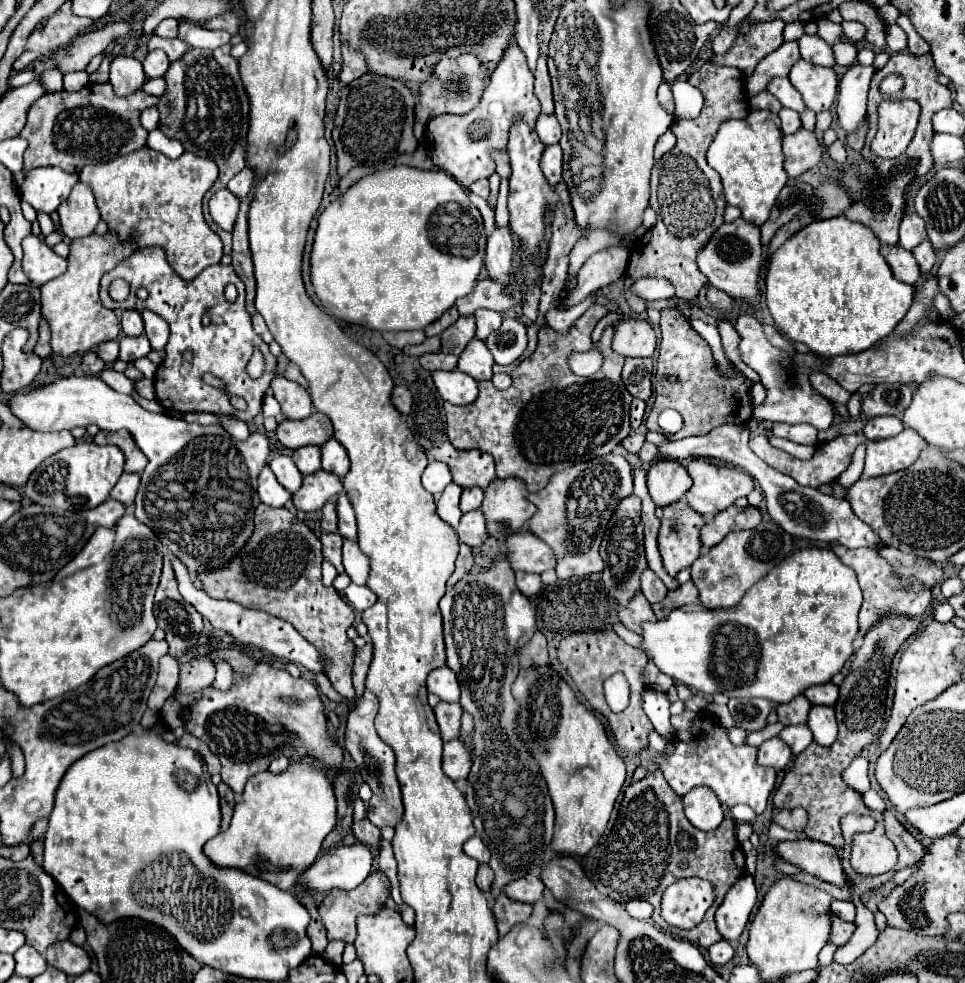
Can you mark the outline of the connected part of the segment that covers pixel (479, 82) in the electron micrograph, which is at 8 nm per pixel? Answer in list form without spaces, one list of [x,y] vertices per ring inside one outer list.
[[[463,53],[459,57],[447,57],[443,55],[441,61],[433,67],[427,81],[419,85],[417,105],[415,105],[415,121],[421,125],[427,125],[433,117],[453,113],[453,115],[465,115],[471,109],[475,109],[483,97],[483,91],[487,87],[489,75],[487,65],[483,65],[475,55]]]

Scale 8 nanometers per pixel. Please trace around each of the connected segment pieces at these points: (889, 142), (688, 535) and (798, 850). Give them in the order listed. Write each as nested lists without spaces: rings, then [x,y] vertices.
[[[911,99],[883,101],[879,105],[879,131],[871,143],[875,155],[899,157],[915,135],[919,119],[919,103]]]
[[[683,499],[663,507],[657,541],[663,567],[671,577],[675,577],[681,569],[687,569],[701,555],[699,531],[703,525],[703,515],[695,513],[695,509],[691,509],[691,505]]]
[[[813,839],[779,841],[775,845],[775,853],[787,863],[797,865],[821,881],[829,881],[837,887],[843,887],[847,883],[837,851],[827,843]]]

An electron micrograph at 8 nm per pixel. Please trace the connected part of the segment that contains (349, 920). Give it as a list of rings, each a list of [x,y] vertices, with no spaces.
[[[375,871],[359,885],[359,889],[351,889],[351,893],[335,893],[335,897],[325,897],[319,905],[319,915],[327,929],[327,939],[343,939],[353,943],[357,915],[375,915],[383,907],[387,895],[389,881],[381,871]]]

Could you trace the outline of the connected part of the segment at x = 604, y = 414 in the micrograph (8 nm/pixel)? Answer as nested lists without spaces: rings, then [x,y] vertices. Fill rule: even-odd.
[[[601,305],[589,307],[569,329],[567,335],[559,335],[547,325],[539,331],[539,343],[531,357],[521,361],[513,371],[511,379],[513,385],[505,391],[497,391],[491,381],[479,383],[479,397],[471,405],[451,405],[445,403],[445,417],[447,417],[447,435],[455,449],[481,449],[495,457],[497,465],[497,477],[519,477],[525,481],[527,491],[539,491],[547,485],[551,473],[559,469],[567,469],[571,465],[589,461],[591,457],[599,457],[605,453],[611,453],[629,433],[629,405],[633,401],[631,393],[625,389],[621,381],[621,369],[623,369],[623,357],[613,353],[611,341],[613,341],[613,327],[607,327],[603,333],[603,339],[599,343],[591,341],[591,331],[597,325],[601,317],[605,317],[607,309]],[[591,347],[597,347],[603,355],[603,369],[599,369],[591,377],[579,377],[569,369],[569,355],[575,351],[589,351]]]

